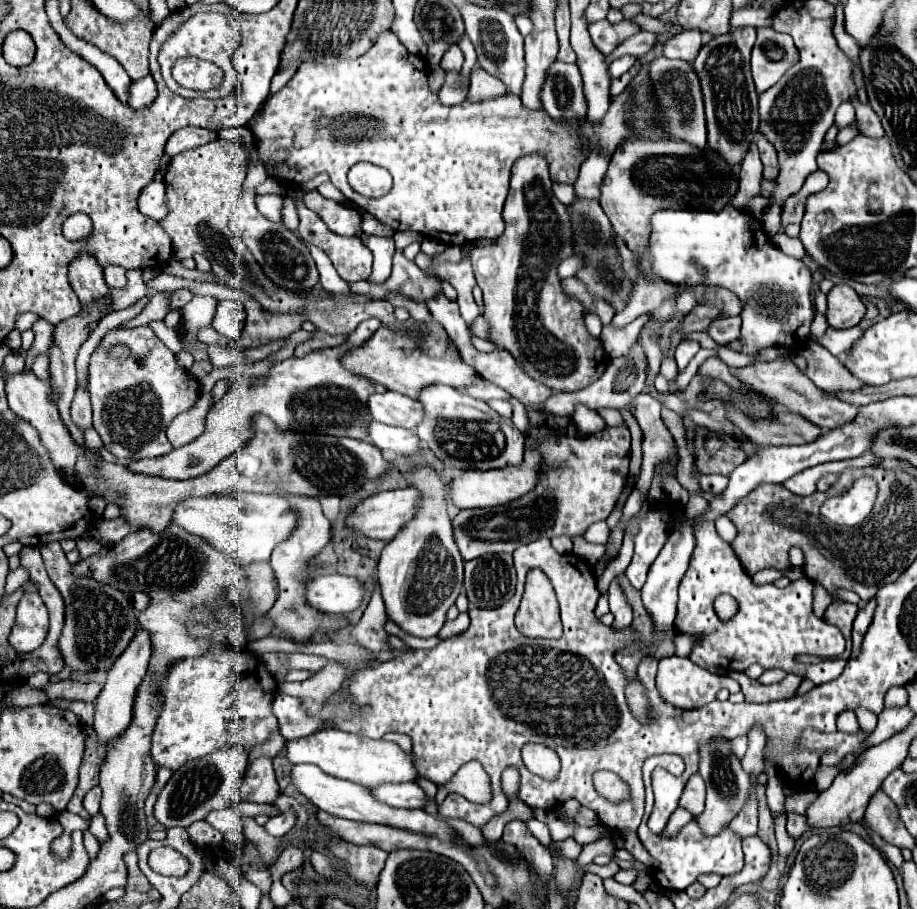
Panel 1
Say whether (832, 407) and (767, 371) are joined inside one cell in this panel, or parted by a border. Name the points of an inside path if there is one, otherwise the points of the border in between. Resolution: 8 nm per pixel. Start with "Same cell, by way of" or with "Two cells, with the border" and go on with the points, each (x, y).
Same cell, by way of (817, 399)

